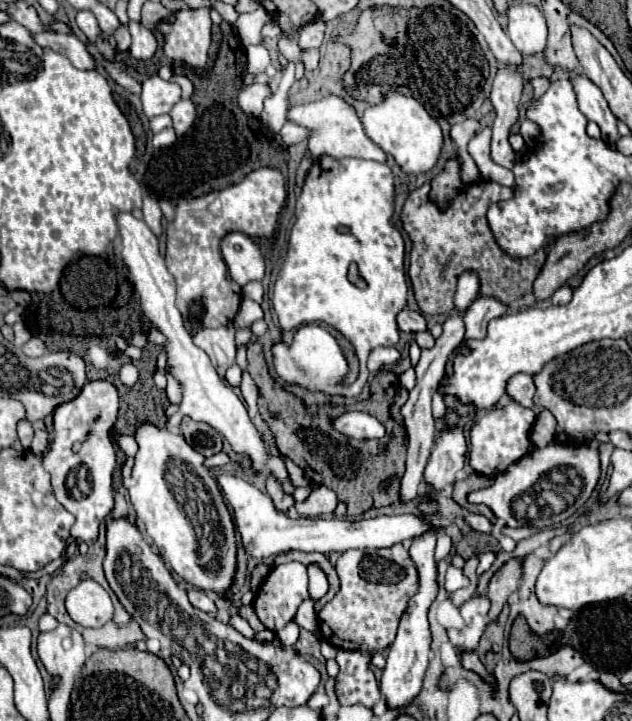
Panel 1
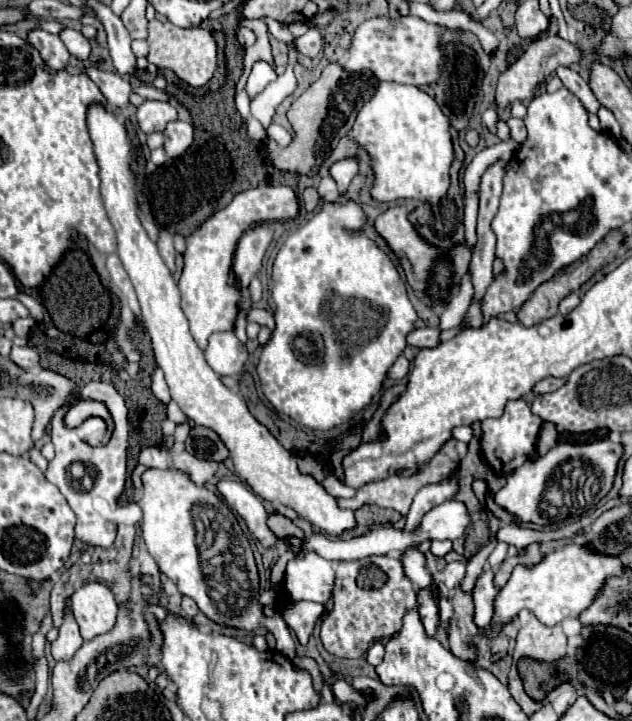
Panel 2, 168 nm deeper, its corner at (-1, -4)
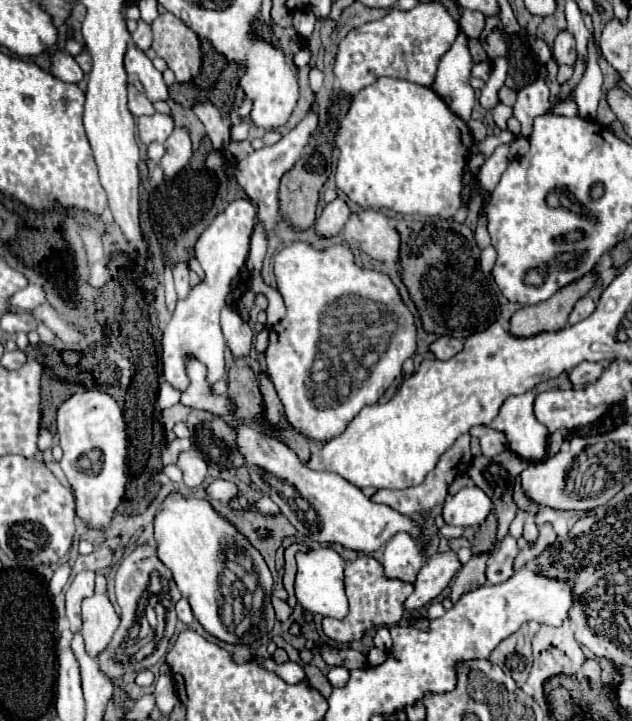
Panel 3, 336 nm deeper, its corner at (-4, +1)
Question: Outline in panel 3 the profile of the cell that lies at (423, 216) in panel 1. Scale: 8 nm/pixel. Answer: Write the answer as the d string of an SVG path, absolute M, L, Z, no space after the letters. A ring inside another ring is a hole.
M361 211L353 213L343 227L343 237L349 247L365 251L369 257L397 263L401 251L399 231L391 225L391 219L381 211Z

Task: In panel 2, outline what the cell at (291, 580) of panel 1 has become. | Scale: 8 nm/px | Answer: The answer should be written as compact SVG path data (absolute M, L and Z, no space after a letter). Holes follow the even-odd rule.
M304 552L288 562L284 590L292 602L310 600L310 602L318 602L326 606L332 596L332 588L334 588L334 564L330 560L318 556L316 552Z

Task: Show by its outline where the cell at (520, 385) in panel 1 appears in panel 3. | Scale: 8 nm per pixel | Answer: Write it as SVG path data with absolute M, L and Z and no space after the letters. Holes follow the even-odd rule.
M585 361L585 363L581 363L569 371L569 381L573 385L585 385L585 383L595 381L601 375L601 371L603 371L603 367L599 363L587 363Z

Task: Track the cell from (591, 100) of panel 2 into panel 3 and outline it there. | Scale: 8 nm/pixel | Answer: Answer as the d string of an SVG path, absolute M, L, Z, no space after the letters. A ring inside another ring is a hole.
M561 31L561 33L555 37L555 43L553 43L553 61L555 61L557 65L575 67L575 63L577 63L575 39L571 37L569 31Z

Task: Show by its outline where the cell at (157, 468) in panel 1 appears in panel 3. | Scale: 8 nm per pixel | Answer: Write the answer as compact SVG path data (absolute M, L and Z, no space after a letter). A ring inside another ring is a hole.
M179 491L167 495L155 515L155 543L159 559L171 569L181 595L193 609L193 615L213 637L227 643L249 645L271 631L275 623L275 611L271 607L273 577L269 567L249 539L227 517L219 515L207 499L185 497Z

